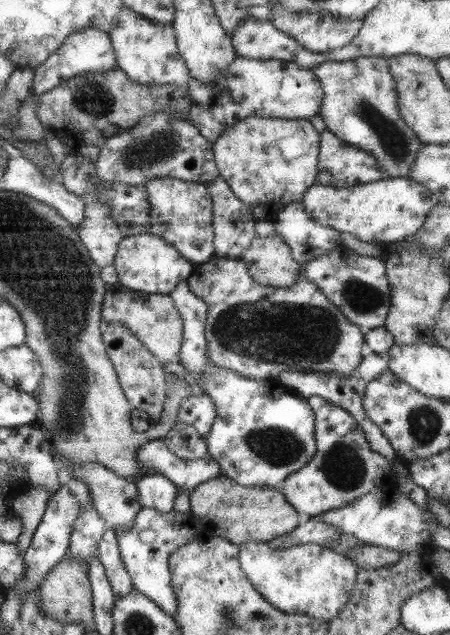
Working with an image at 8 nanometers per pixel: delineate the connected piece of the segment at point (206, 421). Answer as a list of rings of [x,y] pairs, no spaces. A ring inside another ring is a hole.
[[[197,393],[182,402],[177,420],[197,426],[200,435],[206,440],[215,416],[215,406],[210,397],[204,393]]]

